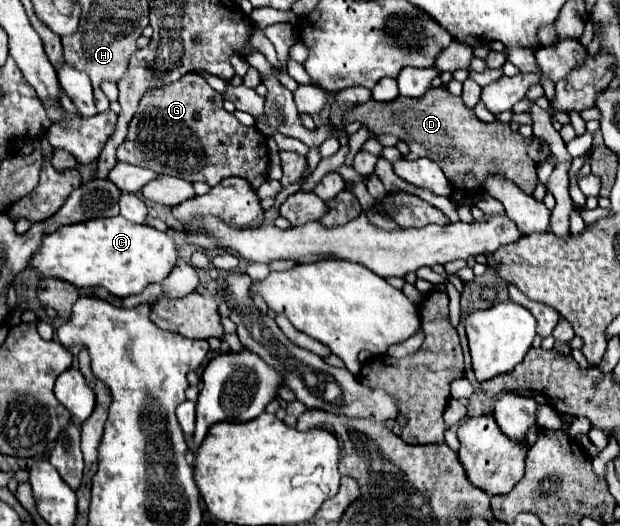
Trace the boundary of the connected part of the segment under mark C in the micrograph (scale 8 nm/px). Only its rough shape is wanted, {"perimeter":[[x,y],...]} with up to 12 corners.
{"perimeter":[[115,216],[45,234],[41,278],[141,294],[173,270],[165,232]]}

